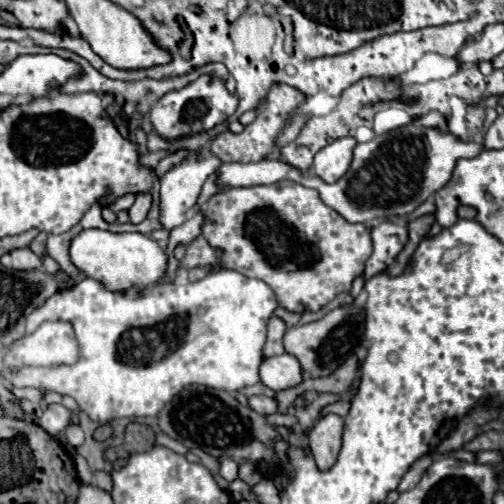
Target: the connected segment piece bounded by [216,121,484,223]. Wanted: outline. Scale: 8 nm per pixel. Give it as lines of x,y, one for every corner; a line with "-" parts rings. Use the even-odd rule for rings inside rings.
412,121
406,127
376,135
368,143
358,143
354,149
354,159
350,169
336,183
324,183
320,177
312,173
304,173
294,165
264,159
258,163
224,163
216,171
216,185
222,189
228,187
246,187
246,185
268,185
280,179
290,179
302,183
304,187
312,187
320,193
320,199
340,211
352,223
372,223
386,221
390,215
408,215
420,203
428,199
428,195
436,193
440,187
448,183
452,177
454,165
458,159
476,157
484,149
482,141
462,141
452,133
442,133
436,127
424,127
420,121

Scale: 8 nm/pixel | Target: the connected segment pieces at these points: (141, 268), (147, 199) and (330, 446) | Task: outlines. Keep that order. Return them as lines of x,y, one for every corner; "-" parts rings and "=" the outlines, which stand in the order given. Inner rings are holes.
84,229
70,241
70,261
88,277
104,283
110,291
122,291
132,285
154,285
162,279
168,257
152,237
142,233
112,233
102,229
=
138,193
134,205
128,209
130,221
132,221
132,223
144,221
146,215
148,215
148,211
150,211
150,207
152,207
152,195
150,195
150,193
=
328,413
310,429
310,449
320,469
328,469
332,463
336,463
336,455
342,447
342,427
344,419
340,415

